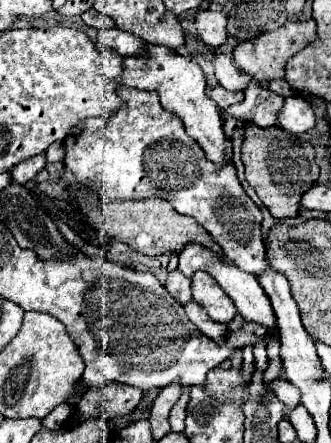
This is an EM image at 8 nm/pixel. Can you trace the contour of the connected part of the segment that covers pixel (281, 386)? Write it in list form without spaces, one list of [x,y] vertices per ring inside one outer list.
[[[276,377],[270,387],[274,389],[276,397],[278,397],[288,409],[292,409],[292,407],[296,407],[296,405],[300,403],[300,391],[298,391],[290,381],[286,381],[284,377]]]

